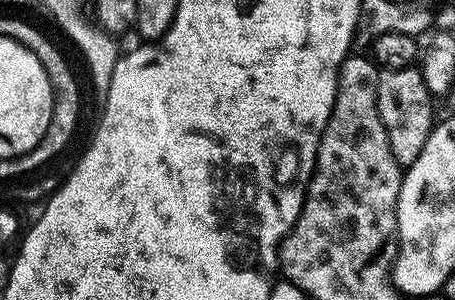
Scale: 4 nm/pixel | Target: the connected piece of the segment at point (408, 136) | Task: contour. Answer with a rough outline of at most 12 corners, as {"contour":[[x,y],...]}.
{"contour":[[420,68],[377,78],[379,119],[403,167],[435,124]]}

